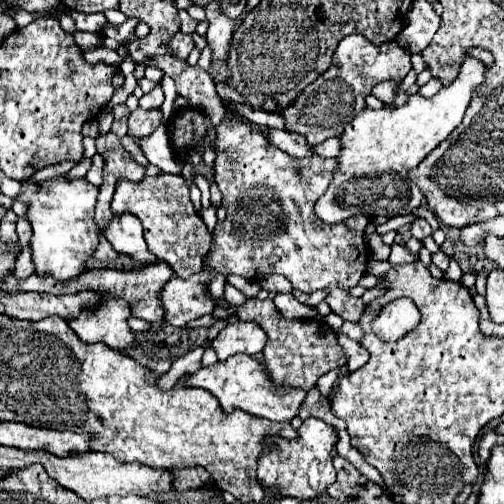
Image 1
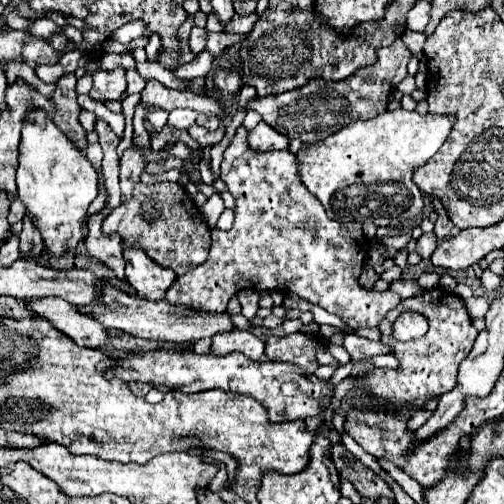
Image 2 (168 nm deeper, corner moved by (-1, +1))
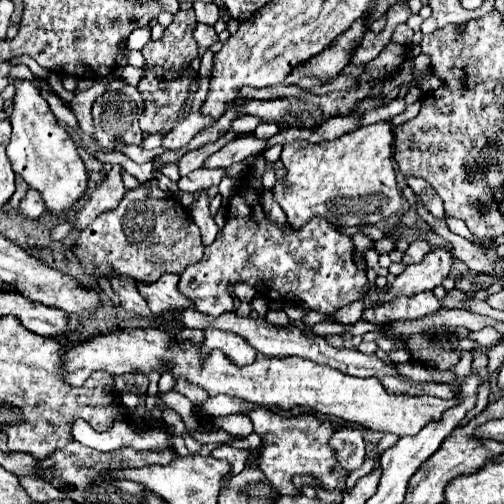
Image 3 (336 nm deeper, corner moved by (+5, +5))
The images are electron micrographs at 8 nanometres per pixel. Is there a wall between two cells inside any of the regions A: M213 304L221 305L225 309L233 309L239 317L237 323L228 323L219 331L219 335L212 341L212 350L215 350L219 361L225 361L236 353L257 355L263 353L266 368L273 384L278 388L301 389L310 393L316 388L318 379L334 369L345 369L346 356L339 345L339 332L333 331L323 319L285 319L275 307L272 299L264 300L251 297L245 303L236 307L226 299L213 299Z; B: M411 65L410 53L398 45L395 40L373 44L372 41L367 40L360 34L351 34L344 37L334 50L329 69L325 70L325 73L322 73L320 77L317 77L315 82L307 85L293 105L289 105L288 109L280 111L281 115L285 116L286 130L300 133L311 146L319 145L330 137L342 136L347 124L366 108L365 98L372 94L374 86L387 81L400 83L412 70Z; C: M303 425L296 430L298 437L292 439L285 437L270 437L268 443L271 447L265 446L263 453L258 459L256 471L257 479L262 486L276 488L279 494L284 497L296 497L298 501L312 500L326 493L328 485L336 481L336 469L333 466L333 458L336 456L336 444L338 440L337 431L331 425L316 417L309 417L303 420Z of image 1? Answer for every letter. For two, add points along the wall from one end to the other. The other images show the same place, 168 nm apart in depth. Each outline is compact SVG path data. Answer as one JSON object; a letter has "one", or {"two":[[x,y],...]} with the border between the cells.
{"A":{"two":[[238,321],[253,320],[262,329],[267,339],[262,347],[262,351]]},"B":"one","C":"one"}

